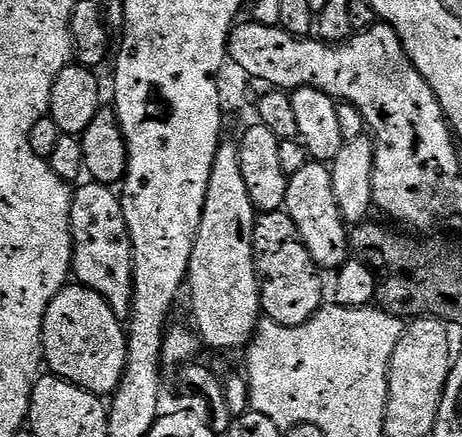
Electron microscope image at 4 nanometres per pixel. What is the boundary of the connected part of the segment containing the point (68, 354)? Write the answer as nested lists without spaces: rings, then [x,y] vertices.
[[[68,286],[47,307],[43,319],[43,358],[54,375],[107,398],[115,393],[127,369],[127,337],[120,317],[113,314],[101,294],[82,286]]]

